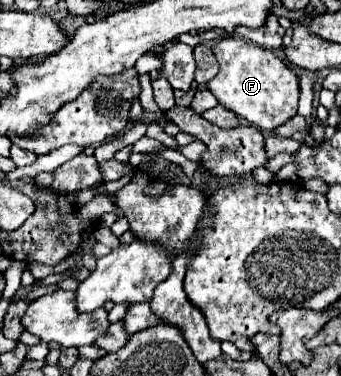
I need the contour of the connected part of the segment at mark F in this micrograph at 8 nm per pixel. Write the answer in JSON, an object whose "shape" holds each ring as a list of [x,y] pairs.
{"shape":[[[231,36],[217,42],[213,52],[219,60],[219,74],[211,80],[213,86],[207,82],[207,90],[213,92],[219,104],[261,130],[273,130],[297,114],[299,76],[295,68],[281,60],[273,50]]]}

